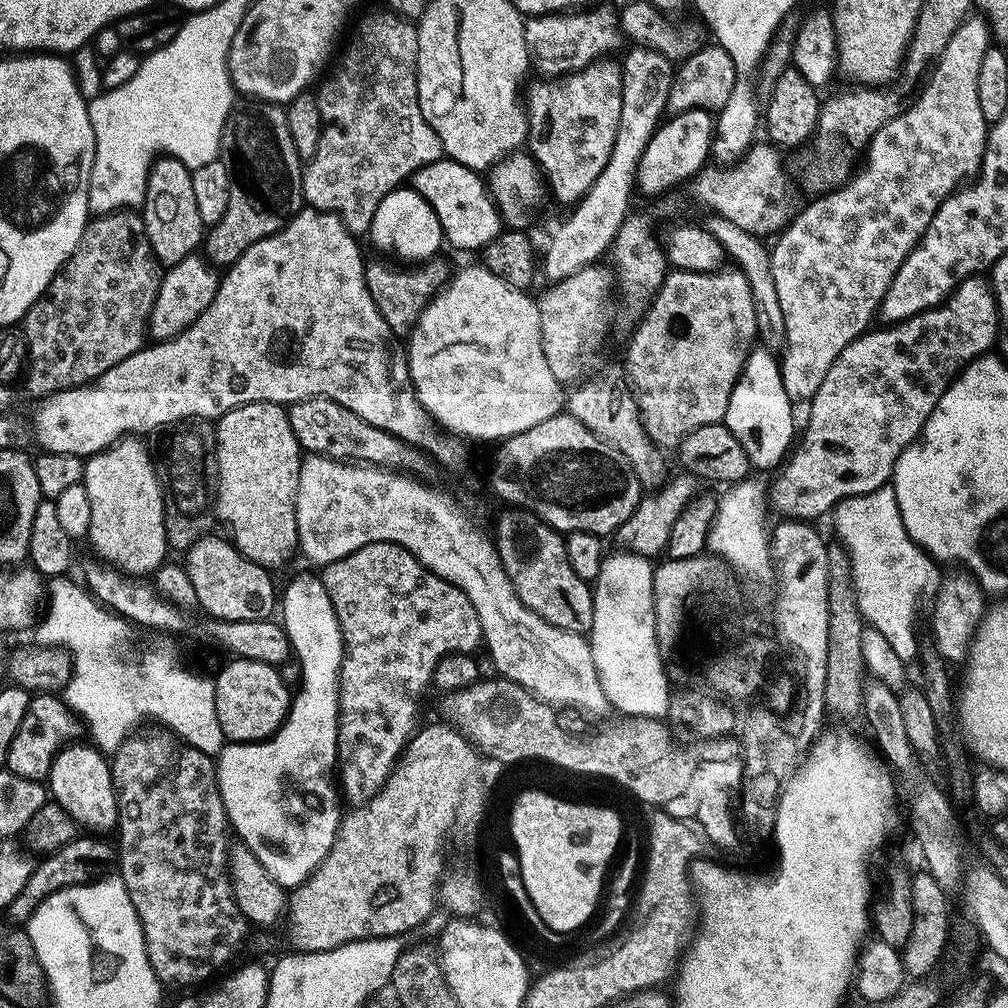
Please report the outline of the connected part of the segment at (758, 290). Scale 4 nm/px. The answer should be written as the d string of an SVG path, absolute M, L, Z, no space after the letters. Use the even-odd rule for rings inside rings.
M712 214L707 217L706 229L723 248L727 259L748 276L750 290L754 294L756 307L756 335L769 349L776 350L784 344L784 323L782 322L782 306L778 306L778 289L774 287L772 273L772 253L769 245L761 237L734 226L726 218Z

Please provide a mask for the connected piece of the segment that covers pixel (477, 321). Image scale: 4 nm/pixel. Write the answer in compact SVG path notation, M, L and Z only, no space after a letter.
M480 262L470 265L469 268L458 269L453 274L452 281L447 284L448 281L428 301L406 340L408 373L412 379L418 402L428 411L429 416L445 433L451 434L453 437L465 438L464 436L469 436L472 440L503 442L509 436L517 436L538 426L538 422L546 422L546 418L561 415L566 404L566 392L558 382L558 378L554 378L554 373L550 371L550 362L546 362L546 354L542 346L542 330L540 329L540 308L537 301L533 297L531 300L527 291L511 288L506 282L502 282L502 278L498 278L498 274L494 274Z

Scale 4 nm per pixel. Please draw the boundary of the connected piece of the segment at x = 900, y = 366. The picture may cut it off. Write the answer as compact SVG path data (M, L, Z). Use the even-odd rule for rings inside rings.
M980 274L967 276L959 286L952 289L951 296L943 304L937 304L936 307L928 308L925 312L920 312L908 320L901 320L898 324L880 326L884 328L878 329L877 332L869 330L854 342L850 342L850 346L846 346L846 350L842 350L842 354L838 354L838 358L834 358L834 366L830 366L830 371L826 374L822 386L818 386L818 394L814 394L814 398L807 405L808 429L804 432L804 441L801 442L800 449L798 449L798 444L798 447L787 457L786 463L783 465L782 471L784 473L773 484L772 482L770 484L770 504L773 509L776 507L778 511L784 512L780 514L785 517L812 522L815 521L815 516L822 515L827 508L828 511L835 509L836 505L844 499L870 494L891 481L892 471L896 469L898 458L911 444L920 439L920 434L923 432L934 406L938 406L942 394L960 375L965 366L971 364L976 357L985 355L991 349L988 347L991 344L993 347L997 343L1000 334L1000 311L996 305L996 296L992 293L991 283L985 277L983 280L982 277L983 275Z

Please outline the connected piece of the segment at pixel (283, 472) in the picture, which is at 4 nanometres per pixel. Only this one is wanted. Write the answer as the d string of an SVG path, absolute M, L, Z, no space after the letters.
M263 400L253 404L243 404L231 408L225 416L215 421L216 471L218 487L214 493L214 503L221 521L232 527L230 539L236 549L247 560L260 564L263 568L276 570L297 551L296 538L296 491L299 488L299 472L302 449L294 430L290 426L285 405L271 404Z

